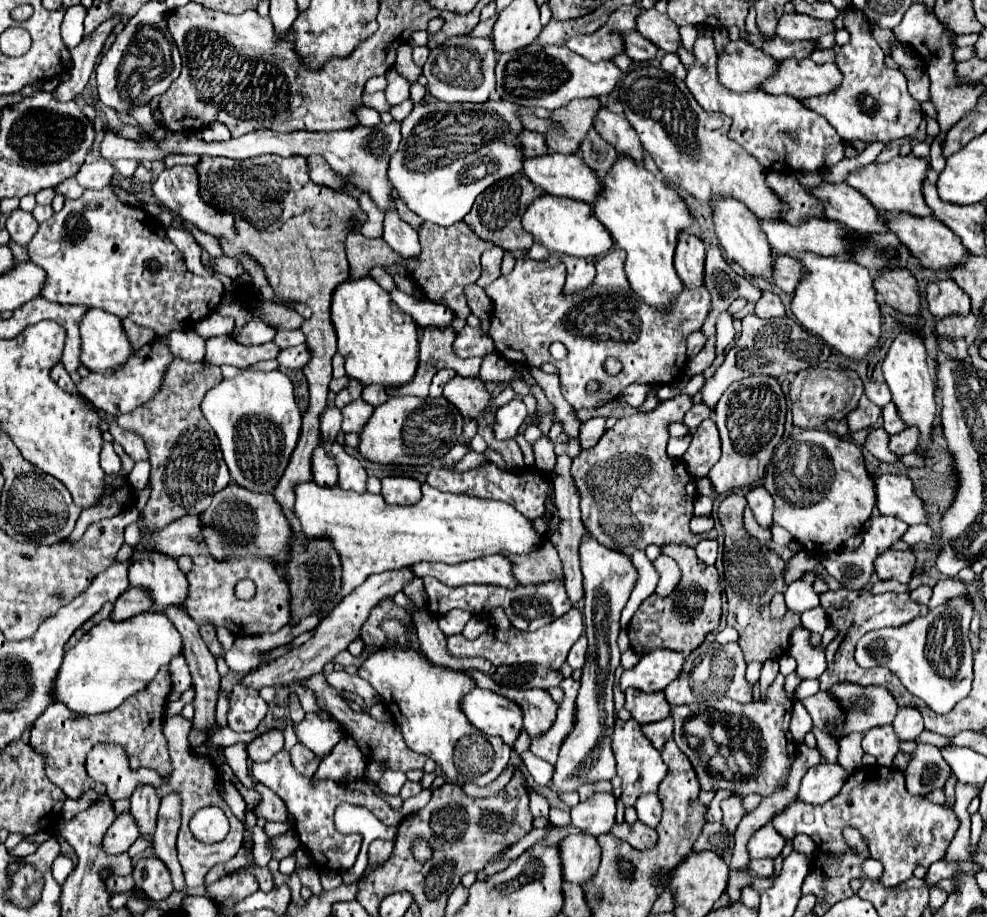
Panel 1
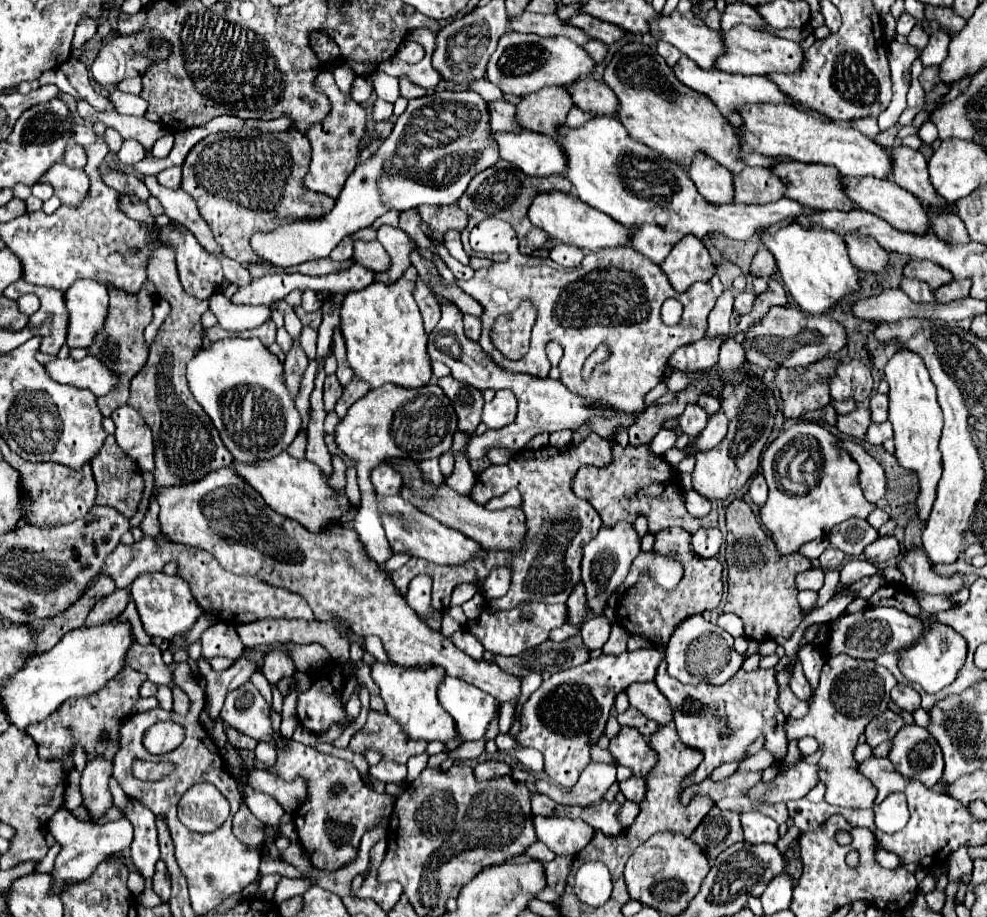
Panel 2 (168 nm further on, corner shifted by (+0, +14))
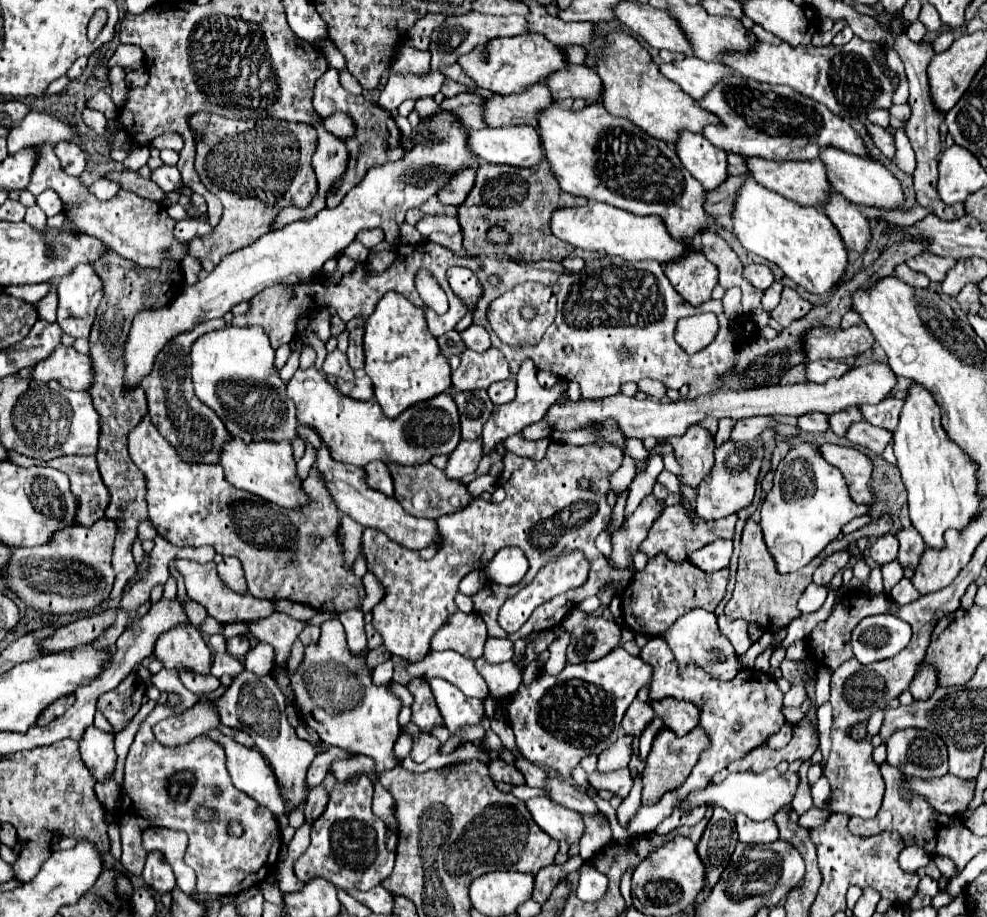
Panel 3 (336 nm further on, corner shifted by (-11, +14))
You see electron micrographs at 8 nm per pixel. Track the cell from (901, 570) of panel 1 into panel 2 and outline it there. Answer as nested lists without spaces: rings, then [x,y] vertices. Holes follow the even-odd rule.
[[[886,536],[886,538],[878,538],[872,544],[868,544],[864,548],[864,556],[868,562],[872,564],[882,564],[890,558],[900,556],[900,544],[894,536]]]

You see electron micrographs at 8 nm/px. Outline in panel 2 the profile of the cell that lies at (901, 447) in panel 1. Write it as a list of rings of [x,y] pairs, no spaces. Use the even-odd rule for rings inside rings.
[[[890,422],[870,424],[870,430],[866,434],[866,442],[870,442],[870,444],[884,444],[888,438],[894,438],[894,430],[892,430]]]

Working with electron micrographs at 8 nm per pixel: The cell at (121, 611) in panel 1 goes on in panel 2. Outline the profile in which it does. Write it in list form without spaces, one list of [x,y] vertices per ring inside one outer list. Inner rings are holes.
[[[120,588],[114,590],[114,594],[98,600],[94,610],[90,610],[86,626],[94,626],[94,624],[116,620],[124,612],[128,602],[130,602],[130,592],[128,590],[120,590]]]

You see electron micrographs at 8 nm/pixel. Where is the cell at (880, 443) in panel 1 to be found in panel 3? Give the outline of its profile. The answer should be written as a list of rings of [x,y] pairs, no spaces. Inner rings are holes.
[[[847,406],[841,412],[829,414],[829,430],[833,430],[837,436],[843,436],[845,430],[853,424],[861,420],[861,412],[855,406]]]

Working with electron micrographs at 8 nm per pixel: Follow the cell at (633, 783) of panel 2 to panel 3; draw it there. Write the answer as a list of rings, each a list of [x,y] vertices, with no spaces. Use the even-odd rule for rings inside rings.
[[[623,768],[623,770],[615,770],[615,772],[609,772],[609,774],[601,774],[601,772],[593,772],[587,776],[587,784],[595,790],[611,790],[613,794],[625,798],[633,786],[633,780],[631,780],[631,774],[629,774],[629,768]]]

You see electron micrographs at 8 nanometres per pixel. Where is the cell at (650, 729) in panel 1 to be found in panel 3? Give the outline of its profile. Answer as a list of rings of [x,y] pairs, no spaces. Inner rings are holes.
[[[637,698],[631,702],[629,710],[625,712],[625,718],[623,718],[623,730],[625,734],[633,734],[633,736],[639,736],[643,732],[643,728],[655,718],[655,712],[651,708],[649,702],[639,702]]]

